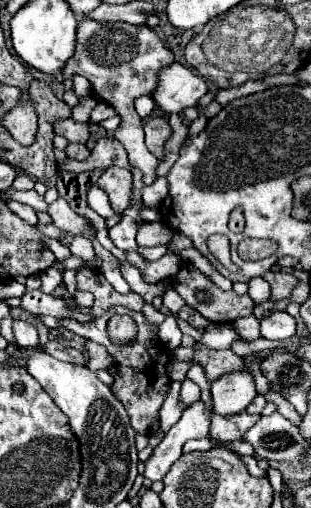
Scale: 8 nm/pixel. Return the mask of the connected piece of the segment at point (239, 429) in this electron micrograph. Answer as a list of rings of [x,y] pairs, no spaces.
[[[240,412],[236,416],[218,416],[214,414],[212,426],[210,426],[210,436],[216,438],[218,442],[240,442],[242,436],[246,434],[248,428],[258,422],[260,416],[252,416],[248,412]]]

